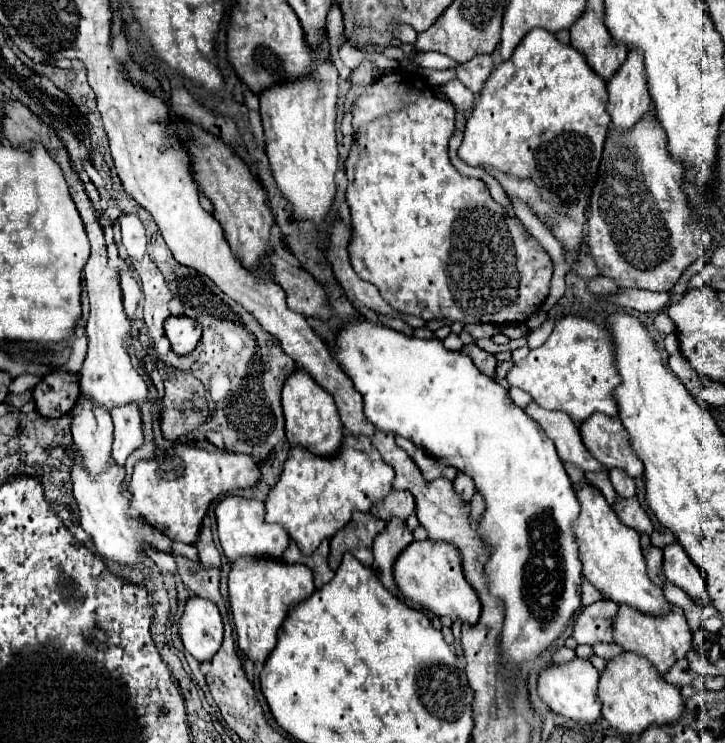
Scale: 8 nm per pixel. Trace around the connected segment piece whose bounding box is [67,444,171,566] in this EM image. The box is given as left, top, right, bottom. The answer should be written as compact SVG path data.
M71 444L67 448L71 460L73 460L73 468L71 468L71 482L73 482L73 496L77 500L79 506L79 514L81 514L81 528L93 536L95 548L97 552L105 558L105 560L115 560L123 566L133 566L139 558L139 552L149 546L149 542L145 540L149 532L155 534L155 540L151 542L153 548L159 550L167 550L171 546L171 540L167 536L163 536L161 532L145 526L145 522L141 520L133 520L129 516L129 500L121 494L121 482L125 478L125 468L117 466L111 460L111 470L107 470L107 474L99 474L99 478L91 478L91 474L87 474L87 470L83 470L83 464L79 462L79 450L75 450L75 444Z

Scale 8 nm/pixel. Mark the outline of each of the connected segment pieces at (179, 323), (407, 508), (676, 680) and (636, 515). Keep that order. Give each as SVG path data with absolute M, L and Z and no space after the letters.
M169 316L165 322L165 334L175 354L189 354L201 340L201 324L187 316Z
M393 490L391 494L387 494L387 498L383 498L383 502L375 502L373 510L383 520L389 520L391 516L397 516L405 522L407 516L415 510L415 498L409 492Z
M681 658L679 662L675 662L675 666L671 666L671 670L663 676L669 684L673 686L683 686L683 684L695 684L695 670L689 666L687 658Z
M617 496L615 498L615 512L623 520L623 524L627 522L627 526L631 526L633 530L637 530L639 534L643 534L643 532L651 534L653 532L653 524L651 524L647 512L641 508L637 496L633 496L633 498L621 498L621 496Z

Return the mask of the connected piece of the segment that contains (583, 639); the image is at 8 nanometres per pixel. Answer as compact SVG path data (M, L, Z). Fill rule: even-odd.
M597 600L591 606L583 606L573 622L573 638L579 644L613 642L613 616L617 614L617 604L607 600Z

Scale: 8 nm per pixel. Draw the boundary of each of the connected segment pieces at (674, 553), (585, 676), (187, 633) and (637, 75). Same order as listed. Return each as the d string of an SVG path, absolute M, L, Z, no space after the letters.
M673 542L663 548L665 560L663 560L663 572L669 582L685 590L691 598L699 598L705 604L709 604L709 594L707 594L707 582L703 578L703 570L691 562L689 554L683 550L679 542Z
M575 656L571 662L565 664L551 664L539 672L539 696L541 700L557 714L567 716L577 722L591 724L601 716L601 702L597 698L597 684L599 684L599 672L595 666L585 660Z
M191 596L179 620L179 636L185 650L199 662L209 662L223 642L223 622L217 604Z
M629 50L627 60L613 78L607 82L611 122L617 130L625 132L651 110L651 98L647 90L647 74L643 70L643 54L639 50Z

